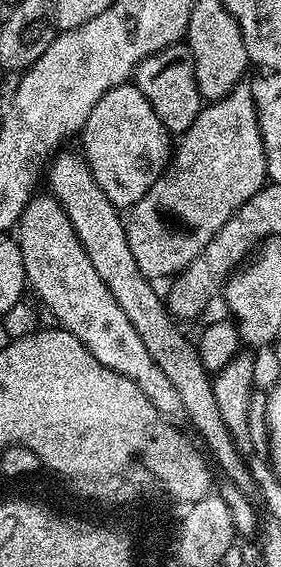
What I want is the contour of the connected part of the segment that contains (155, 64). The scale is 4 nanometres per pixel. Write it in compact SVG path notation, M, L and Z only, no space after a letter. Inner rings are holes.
M184 42L172 43L167 49L144 59L135 72L135 86L143 93L143 97L147 97L147 101L151 101L151 109L155 109L155 117L163 121L166 131L170 133L183 133L192 125L195 117L199 117L203 100L199 93L199 85L195 81L195 57Z

